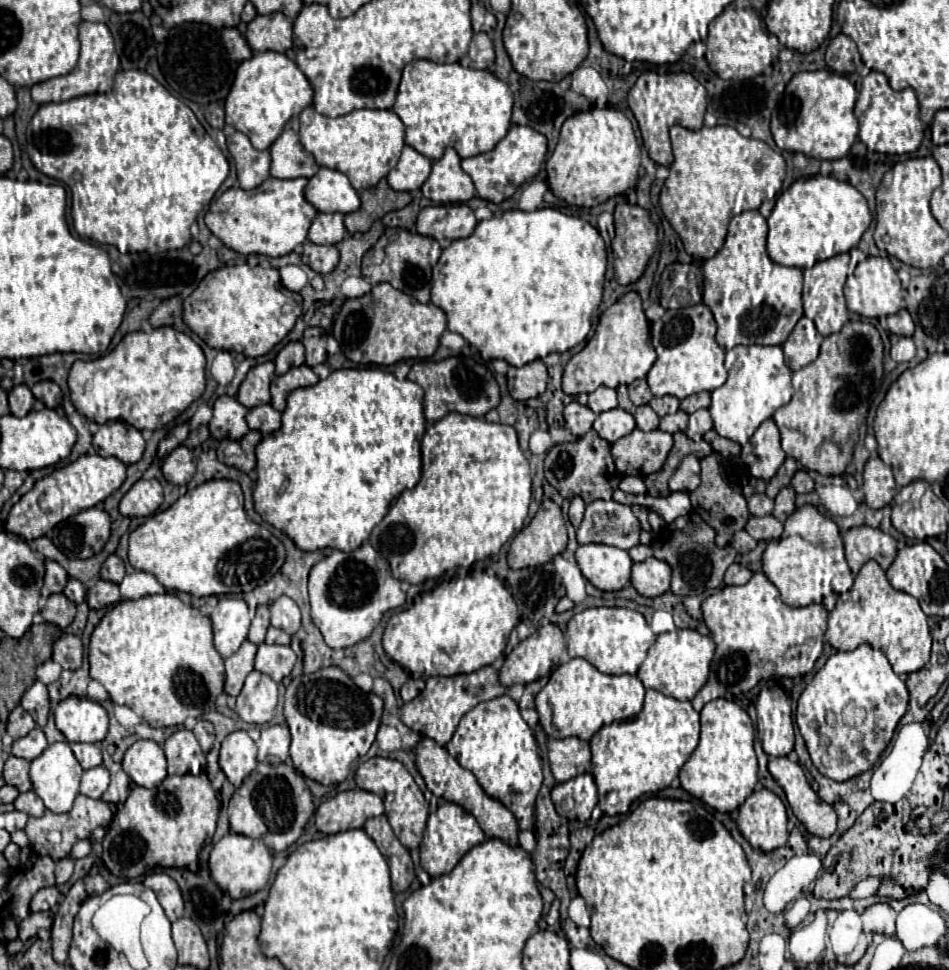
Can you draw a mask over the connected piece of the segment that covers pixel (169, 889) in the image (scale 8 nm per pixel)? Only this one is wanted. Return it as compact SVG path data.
M151 873L145 877L145 887L151 887L165 909L169 921L177 921L183 917L183 897L179 885L165 873Z

